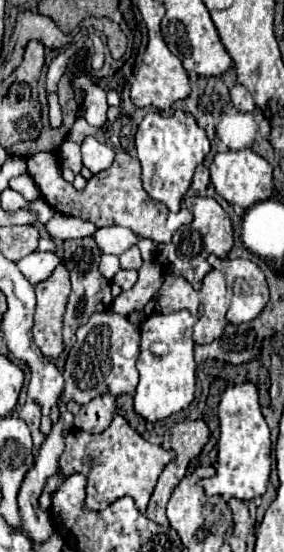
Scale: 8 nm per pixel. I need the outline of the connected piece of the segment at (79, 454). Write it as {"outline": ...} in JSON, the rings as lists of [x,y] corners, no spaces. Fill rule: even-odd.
{"outline":[[[115,415],[111,425],[99,433],[87,433],[81,429],[71,429],[69,435],[65,437],[65,451],[59,459],[59,471],[45,481],[45,493],[55,493],[57,487],[63,485],[63,481],[69,475],[81,473],[87,479],[87,497],[85,505],[89,511],[103,511],[111,503],[115,503],[119,497],[133,497],[135,507],[143,513],[147,509],[149,497],[155,489],[155,483],[163,471],[163,467],[173,459],[173,451],[165,451],[161,445],[151,445],[147,443],[141,435],[137,435],[129,423],[121,417]]]}

